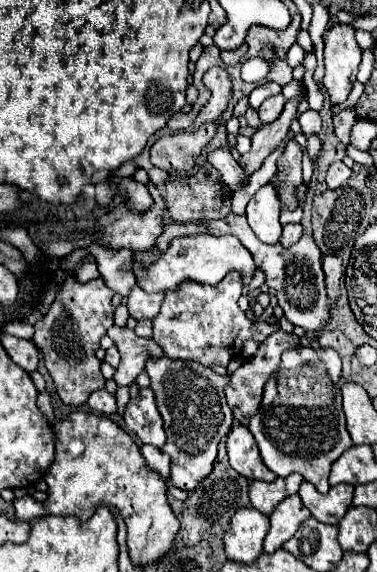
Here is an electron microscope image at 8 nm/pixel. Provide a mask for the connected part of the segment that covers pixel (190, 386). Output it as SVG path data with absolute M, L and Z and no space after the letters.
M165 355L157 359L149 357L145 371L151 377L151 389L157 399L157 409L163 417L163 429L167 433L167 441L161 451L171 457L169 479L175 487L191 491L205 475L209 475L217 457L217 445L221 437L231 431L233 415L223 393L229 377L221 377L197 361L165 359Z

